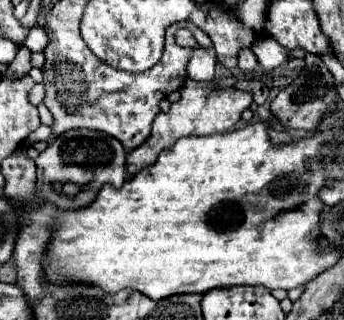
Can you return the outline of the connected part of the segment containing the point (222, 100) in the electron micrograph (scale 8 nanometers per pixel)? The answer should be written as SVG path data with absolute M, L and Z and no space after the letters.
M186 79L180 93L182 93L180 101L172 103L168 113L158 113L156 115L148 141L144 141L140 147L136 147L134 151L128 153L128 159L126 159L128 175L134 175L140 169L154 163L156 157L160 155L160 151L172 147L172 143L176 143L180 137L214 135L214 133L230 131L240 121L242 111L252 105L252 93L240 91L232 85L218 83L218 81L192 81L192 79Z

